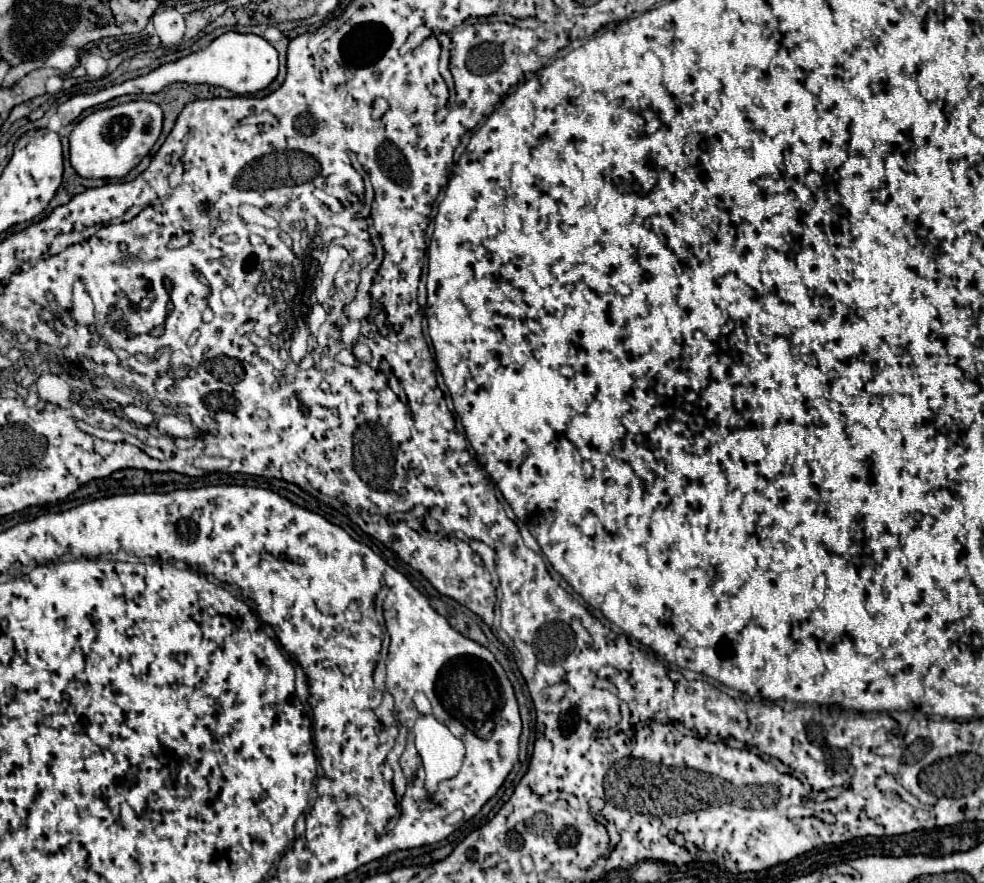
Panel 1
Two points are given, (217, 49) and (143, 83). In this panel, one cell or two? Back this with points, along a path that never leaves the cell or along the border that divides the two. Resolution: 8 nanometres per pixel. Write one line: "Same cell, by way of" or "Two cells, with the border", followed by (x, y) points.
Same cell, by way of (185, 63)

